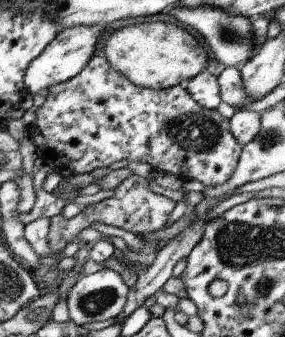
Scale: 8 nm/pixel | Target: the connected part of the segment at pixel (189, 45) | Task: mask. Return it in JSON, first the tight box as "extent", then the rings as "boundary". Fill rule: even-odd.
{"extent":[104,22,206,89],"boundary":[[[136,22],[112,32],[104,44],[105,59],[109,65],[121,72],[133,85],[149,89],[167,89],[190,80],[206,68],[206,50],[200,48],[194,37],[184,28],[170,22]]]}

